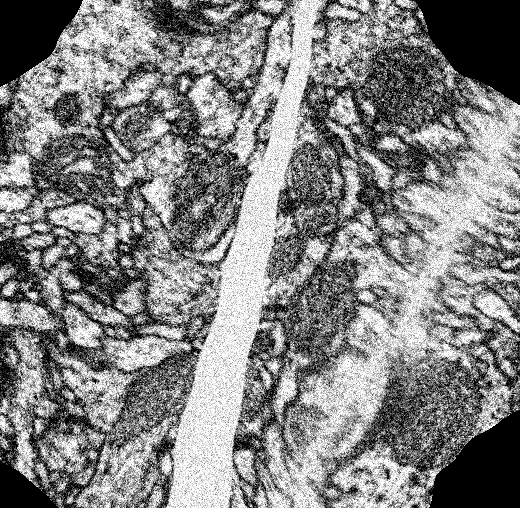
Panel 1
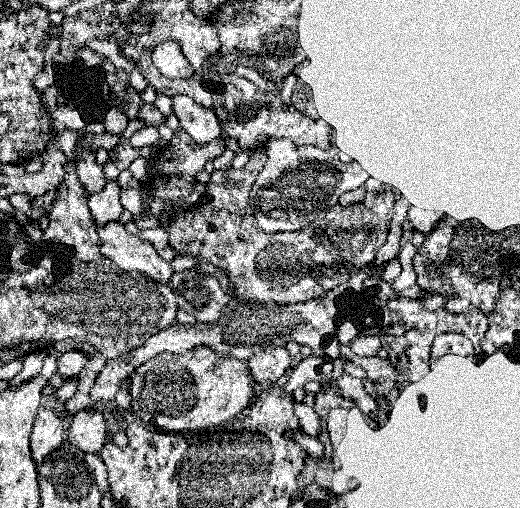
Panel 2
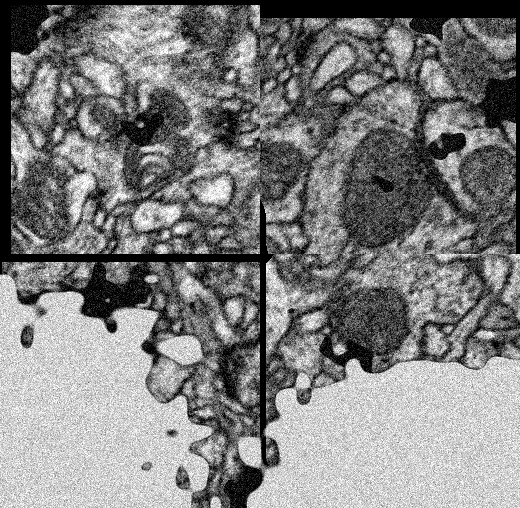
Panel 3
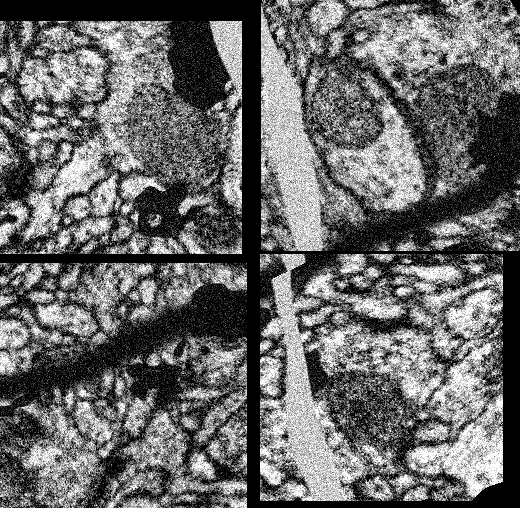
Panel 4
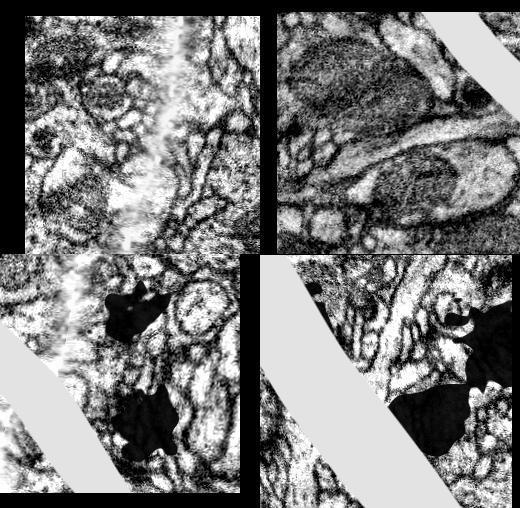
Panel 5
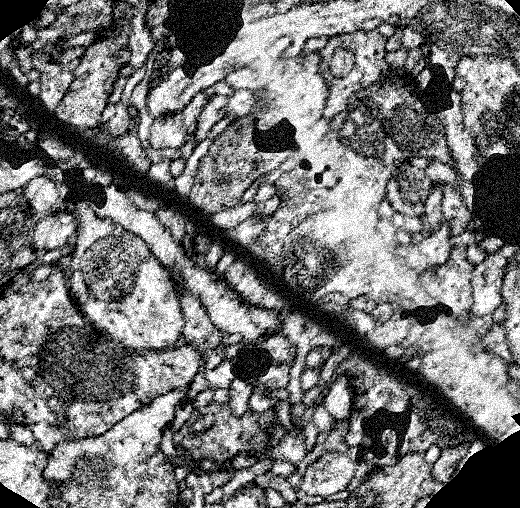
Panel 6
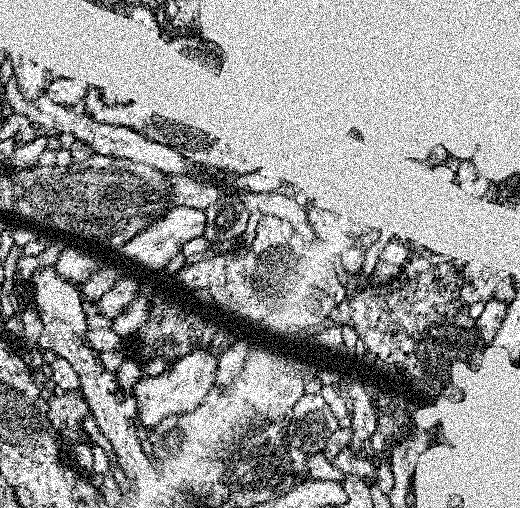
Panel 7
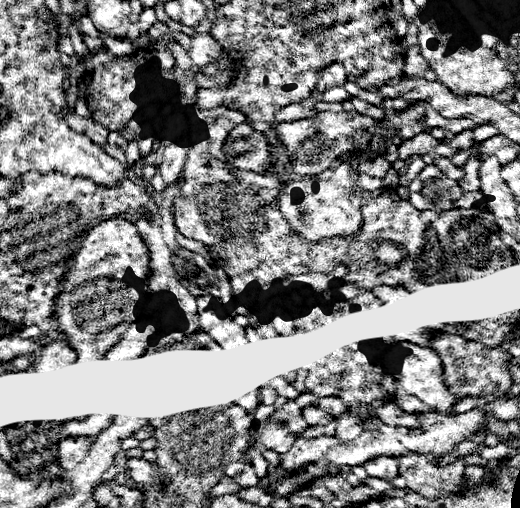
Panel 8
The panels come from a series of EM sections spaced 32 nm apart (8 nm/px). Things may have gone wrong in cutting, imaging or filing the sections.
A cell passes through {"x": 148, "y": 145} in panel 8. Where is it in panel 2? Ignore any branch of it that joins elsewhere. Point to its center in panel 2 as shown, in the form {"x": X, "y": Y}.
{"x": 351, "y": 388}

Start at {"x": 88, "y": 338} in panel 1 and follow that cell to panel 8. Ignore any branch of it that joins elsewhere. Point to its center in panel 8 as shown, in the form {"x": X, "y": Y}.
{"x": 274, "y": 434}

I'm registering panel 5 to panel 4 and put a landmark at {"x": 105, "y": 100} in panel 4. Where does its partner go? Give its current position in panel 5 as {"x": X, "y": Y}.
{"x": 288, "y": 39}

